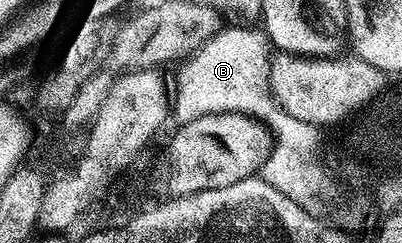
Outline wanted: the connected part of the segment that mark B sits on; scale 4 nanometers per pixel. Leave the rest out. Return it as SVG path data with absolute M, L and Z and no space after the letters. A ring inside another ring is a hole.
M249 27L223 29L184 64L177 95L175 91L175 107L181 110L182 120L238 111L241 115L251 115L262 121L273 119L273 123L277 123L273 109L278 105L267 90L267 39L260 30L257 31Z

